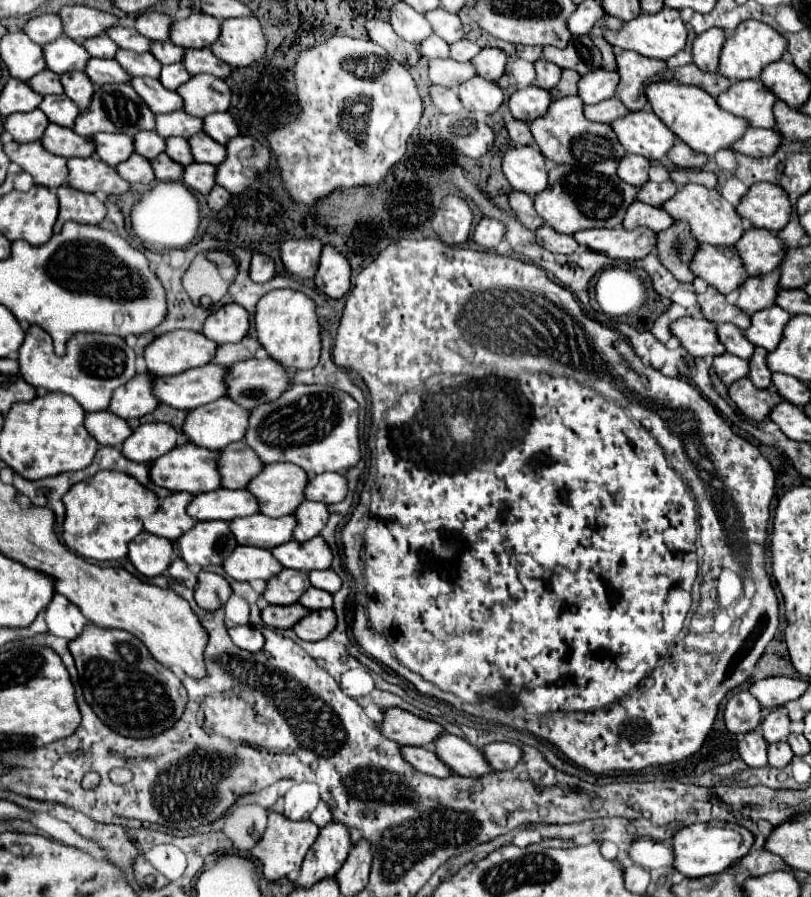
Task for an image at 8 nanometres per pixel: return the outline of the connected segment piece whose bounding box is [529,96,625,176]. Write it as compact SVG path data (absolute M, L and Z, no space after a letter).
M567 96L567 98L553 100L545 116L539 116L537 120L529 122L529 130L535 138L535 144L543 152L543 156L555 164L583 166L593 172L613 176L619 160L625 156L623 146L619 144L615 132L611 132L609 124L589 122L583 116L583 102L579 100L579 96Z

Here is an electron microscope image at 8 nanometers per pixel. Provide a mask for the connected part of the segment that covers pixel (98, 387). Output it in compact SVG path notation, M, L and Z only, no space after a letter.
M37 324L25 330L25 340L19 348L19 372L23 380L35 388L45 388L49 392L63 392L73 396L85 412L107 410L111 392L127 384L135 374L135 352L119 336L77 332L69 338L63 356L53 352L51 336Z

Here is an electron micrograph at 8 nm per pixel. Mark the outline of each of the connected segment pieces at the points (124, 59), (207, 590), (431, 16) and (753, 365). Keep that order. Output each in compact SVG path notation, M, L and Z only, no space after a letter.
M119 50L115 54L115 60L121 64L121 68L129 76L151 76L151 78L159 78L161 64L149 52L137 54L137 52L131 52L131 50Z
M201 570L197 576L197 586L195 586L195 602L203 610L217 610L221 608L231 596L231 586L229 582L213 572Z
M435 8L431 12L425 12L425 18L431 22L433 32L447 44L453 44L463 38L463 24L457 14L445 12L443 8Z
M755 348L755 356L749 358L749 374L747 376L757 388L771 386L771 370L765 366L765 356L767 356L767 350Z

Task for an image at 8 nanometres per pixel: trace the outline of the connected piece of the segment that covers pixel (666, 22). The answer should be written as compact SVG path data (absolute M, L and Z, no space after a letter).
M661 8L657 14L639 14L637 18L625 22L619 30L607 30L603 34L603 38L619 50L633 50L639 52L641 56L647 58L657 58L657 60L667 60L671 56L675 56L679 50L683 50L685 42L687 42L687 28L685 22L681 20L677 10L671 8Z

